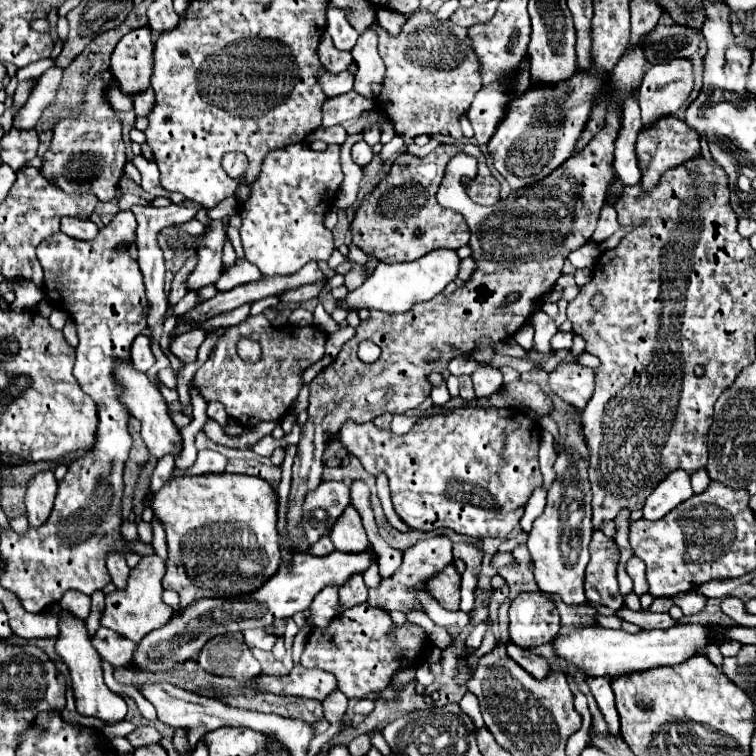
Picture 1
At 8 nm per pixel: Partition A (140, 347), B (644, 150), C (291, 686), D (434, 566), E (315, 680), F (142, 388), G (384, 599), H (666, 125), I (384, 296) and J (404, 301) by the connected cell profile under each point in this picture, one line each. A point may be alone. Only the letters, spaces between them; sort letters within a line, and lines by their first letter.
A
B H
C E
D G
F
I J

